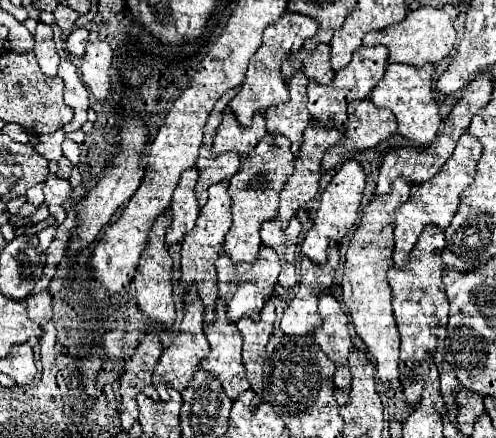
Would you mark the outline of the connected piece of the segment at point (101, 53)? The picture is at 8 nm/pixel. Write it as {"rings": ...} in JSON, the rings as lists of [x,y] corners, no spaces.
{"rings":[[[90,40],[86,54],[80,64],[80,74],[84,84],[90,88],[98,102],[106,102],[112,96],[110,86],[110,66],[112,66],[112,48],[104,40]]]}

